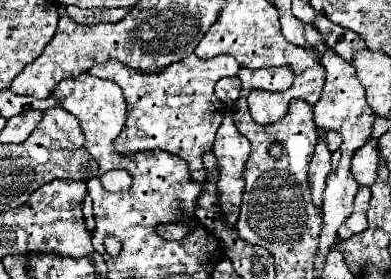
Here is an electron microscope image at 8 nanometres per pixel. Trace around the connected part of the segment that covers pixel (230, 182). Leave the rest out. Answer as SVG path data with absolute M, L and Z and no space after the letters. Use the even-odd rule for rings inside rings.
M224 114L224 120L216 132L216 140L212 146L212 152L218 160L218 194L220 194L220 210L224 216L224 222L234 228L242 204L242 192L244 192L244 164L250 156L250 142L238 134L232 122L232 114Z

